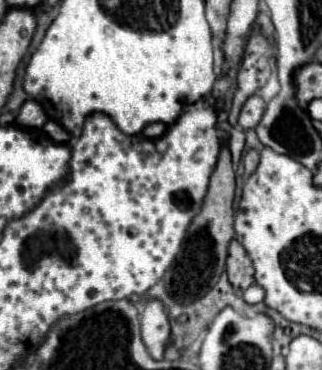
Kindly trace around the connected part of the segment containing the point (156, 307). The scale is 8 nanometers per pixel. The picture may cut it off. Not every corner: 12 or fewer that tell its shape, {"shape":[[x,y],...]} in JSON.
{"shape":[[148,301],[142,313],[142,339],[158,353],[170,335],[160,301]]}

